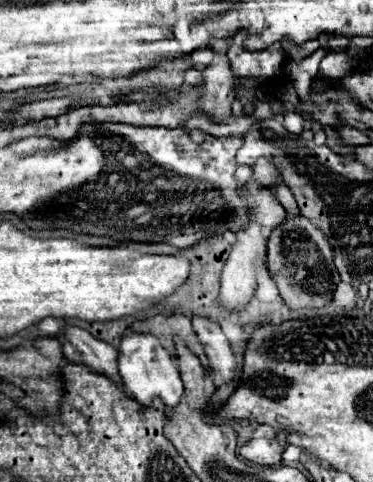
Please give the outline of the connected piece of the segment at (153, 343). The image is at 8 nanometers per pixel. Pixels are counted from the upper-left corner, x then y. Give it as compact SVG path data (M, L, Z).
M126 332L120 342L120 374L126 384L126 390L132 392L132 396L142 404L142 406L152 406L152 402L158 398L164 406L176 408L182 400L184 386L178 374L178 368L174 366L172 356L162 348L162 344L156 340L152 334L136 334L136 332Z

